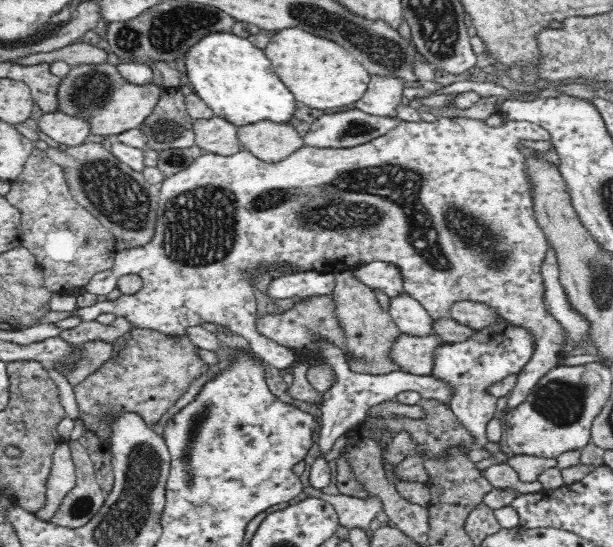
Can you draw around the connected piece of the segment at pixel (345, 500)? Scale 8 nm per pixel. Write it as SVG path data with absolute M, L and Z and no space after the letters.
M323 492L319 495L336 510L340 524L348 530L369 529L369 522L375 518L377 512L384 510L381 499L374 496L361 498L343 493L327 495Z

